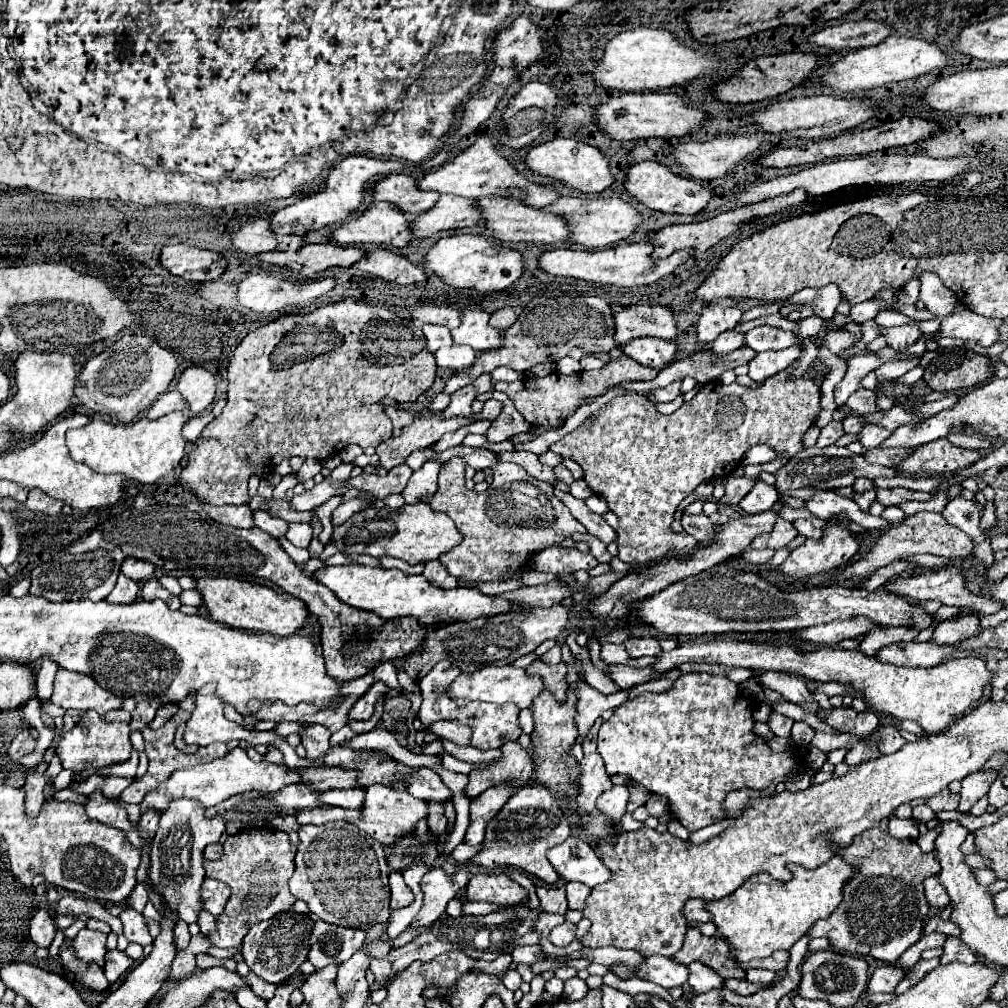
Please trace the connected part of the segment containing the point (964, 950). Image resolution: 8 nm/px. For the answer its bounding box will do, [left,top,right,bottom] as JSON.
[941,937,977,963]

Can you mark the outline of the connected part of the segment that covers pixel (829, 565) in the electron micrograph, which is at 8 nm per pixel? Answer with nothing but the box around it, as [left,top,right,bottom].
[779,513,859,579]

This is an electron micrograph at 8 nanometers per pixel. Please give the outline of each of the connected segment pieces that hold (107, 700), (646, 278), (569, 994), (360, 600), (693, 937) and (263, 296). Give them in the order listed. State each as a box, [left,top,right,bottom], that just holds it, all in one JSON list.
[[51,669,125,715],[537,243,693,287],[563,977,589,1001],[313,565,513,625],[673,929,745,979],[237,275,337,313]]

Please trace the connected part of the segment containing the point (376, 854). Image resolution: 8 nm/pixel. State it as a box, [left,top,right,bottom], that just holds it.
[289,821,389,929]

